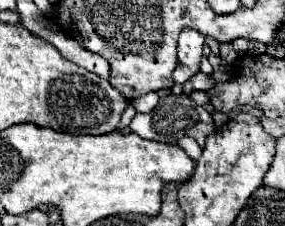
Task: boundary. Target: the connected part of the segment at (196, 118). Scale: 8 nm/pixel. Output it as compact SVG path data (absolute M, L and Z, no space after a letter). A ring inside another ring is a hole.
M173 93L161 95L157 107L153 111L149 111L149 113L137 113L129 127L139 137L151 139L151 141L161 141L161 143L177 143L181 139L181 135L187 135L187 137L193 137L199 143L199 147L203 147L205 145L205 137L215 131L215 123L209 117L209 111L205 107L195 105L183 93L181 95L173 95Z

